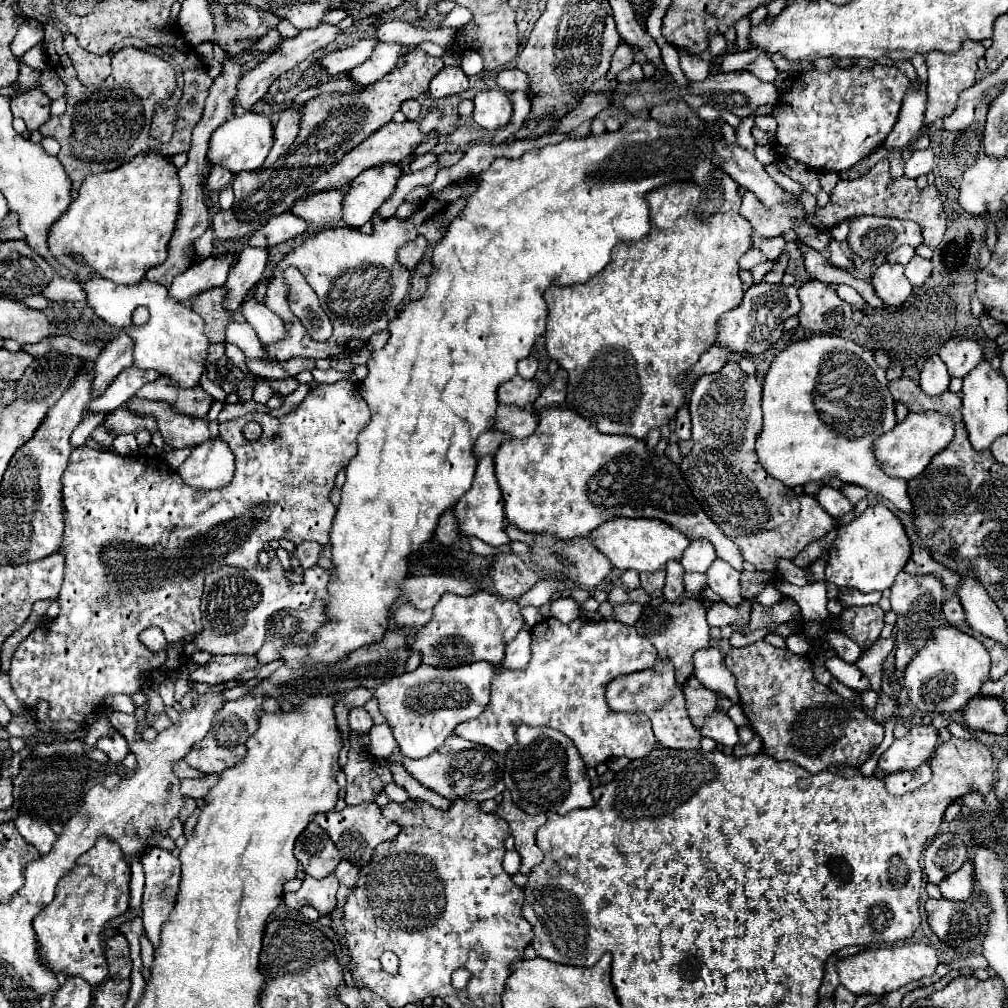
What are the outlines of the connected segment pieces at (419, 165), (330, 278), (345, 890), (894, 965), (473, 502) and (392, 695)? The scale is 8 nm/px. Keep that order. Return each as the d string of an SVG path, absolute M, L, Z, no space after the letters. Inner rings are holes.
M427 152L419 157L417 157L409 166L409 172L414 172L423 169L433 162L437 161L437 157L432 152Z
M469 178L469 180L459 180L457 184L449 184L447 188L443 188L441 192L435 192L431 194L429 200L425 200L423 208L419 208L413 216L409 216L407 220L399 220L392 216L387 221L380 220L376 215L373 215L374 231L372 234L363 234L357 229L351 229L347 227L338 228L323 228L319 234L307 238L299 248L295 248L293 252L289 252L277 266L275 266L275 274L273 274L273 282L269 284L267 288L267 296L265 296L265 304L267 308L271 308L275 314L279 314L285 322L285 328L287 328L287 338L281 340L281 344L269 344L265 346L267 354L269 354L269 360L277 360L277 362L283 362L283 360L289 360L289 358L329 358L329 356L339 356L343 350L357 350L357 348L363 348L369 338L375 334L375 332L381 332L387 328L389 320L393 316L397 316L397 310L399 310L399 304L405 300L407 292L409 292L409 278L411 278L411 272L399 264L397 260L397 252L399 248L417 238L417 236L424 236L430 244L436 244L441 240L447 226L451 224L451 220L465 208L467 204L467 198L473 196L473 192L477 190L477 180L475 178ZM287 266L295 266L307 280L307 284L315 290L315 294L319 296L319 302L321 302L321 308L327 312L331 324L333 324L333 336L325 342L317 342L313 340L309 334L307 334L307 328L299 322L299 318L289 310L289 290L287 286L283 284L283 272Z
M343 860L337 870L335 870L337 878L339 878L339 892L337 892L337 910L343 912L343 906L345 906L345 900L349 896L349 892L353 892L353 888L357 886L357 876L359 876L359 870L349 864L347 860Z
M901 944L901 946L889 946L889 948L877 948L853 954L849 958L839 960L837 972L841 984L851 990L855 996L883 996L887 992L899 990L911 982L917 982L925 976L933 976L935 968L939 966L935 948L927 944Z
M485 456L485 458L479 460L473 484L461 496L461 500L457 500L457 504L453 506L453 514L457 516L459 532L461 532L463 538L479 538L489 546L501 546L501 544L511 542L509 536L505 534L505 530L501 528L501 520L505 520L505 516L503 516L503 496L501 496L497 478L495 478L493 456Z
M509 642L505 646L505 656L497 668L485 662L473 662L459 668L433 668L419 666L413 672L405 672L387 680L375 690L379 710L385 716L399 752L405 758L425 758L435 752L447 736L453 734L455 726L477 718L489 704L489 688L493 674L497 670L521 670L527 668L531 660L531 642Z

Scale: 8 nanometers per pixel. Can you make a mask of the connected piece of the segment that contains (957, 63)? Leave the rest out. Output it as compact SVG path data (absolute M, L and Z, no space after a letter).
M965 42L959 54L943 54L943 52L931 52L927 54L927 68L929 68L929 80L927 80L927 112L925 112L925 124L933 124L939 118L949 116L955 110L959 92L975 84L975 72L977 72L977 60L983 58L985 48L979 42Z

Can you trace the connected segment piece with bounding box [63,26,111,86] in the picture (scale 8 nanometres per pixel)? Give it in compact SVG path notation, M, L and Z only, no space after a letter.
M65 26L63 40L65 40L65 52L69 54L69 58L73 62L73 68L77 70L77 78L79 78L81 84L85 84L85 86L97 86L97 84L101 84L109 76L111 60L109 58L99 58L99 56L95 56L91 52L83 50L77 44L77 38L69 34L67 26Z

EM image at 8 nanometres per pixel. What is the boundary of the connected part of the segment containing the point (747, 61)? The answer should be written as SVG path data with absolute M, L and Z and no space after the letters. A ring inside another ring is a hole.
M761 49L726 53L721 56L721 71L747 70L764 82L774 83L778 72L769 55Z

